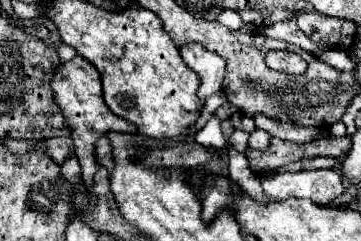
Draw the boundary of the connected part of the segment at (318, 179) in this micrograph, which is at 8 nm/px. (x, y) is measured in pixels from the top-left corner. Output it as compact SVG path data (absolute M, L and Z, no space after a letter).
M303 170L285 174L267 174L261 178L263 192L271 200L309 198L317 204L327 204L343 192L341 176L337 170Z

